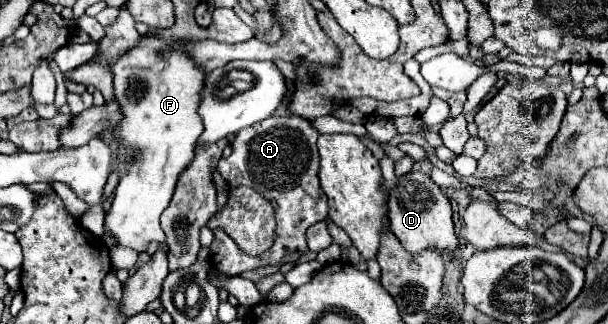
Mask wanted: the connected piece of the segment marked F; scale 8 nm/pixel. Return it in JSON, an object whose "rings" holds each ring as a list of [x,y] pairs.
{"rings":[[[153,34],[143,36],[137,48],[133,48],[127,56],[115,62],[113,76],[115,76],[115,98],[123,110],[123,122],[119,128],[119,138],[129,146],[129,150],[135,152],[135,160],[125,176],[121,176],[115,198],[111,202],[109,212],[105,214],[105,232],[115,240],[117,246],[131,248],[137,254],[143,254],[151,242],[163,242],[165,234],[159,226],[161,212],[169,206],[169,200],[175,190],[175,182],[179,174],[191,164],[193,150],[197,144],[199,134],[203,132],[203,122],[197,114],[199,106],[199,92],[203,88],[205,72],[195,66],[195,62],[189,58],[189,54],[183,54],[183,50],[171,50],[171,54],[165,54],[163,58],[157,56],[157,50],[167,50],[173,40],[159,40]]]}

